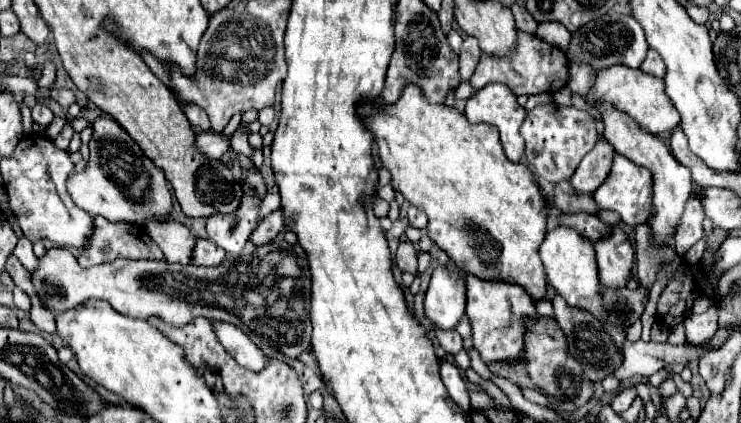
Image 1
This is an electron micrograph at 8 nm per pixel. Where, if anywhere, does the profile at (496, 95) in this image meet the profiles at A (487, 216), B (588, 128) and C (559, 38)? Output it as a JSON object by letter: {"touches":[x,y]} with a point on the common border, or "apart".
{"A":{"touches":[499,137]},"B":{"touches":[522,136]},"C":"apart"}

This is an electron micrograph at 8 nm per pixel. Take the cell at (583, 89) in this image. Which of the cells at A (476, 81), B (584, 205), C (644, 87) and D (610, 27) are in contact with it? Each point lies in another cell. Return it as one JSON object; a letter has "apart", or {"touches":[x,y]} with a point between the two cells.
{"A":{"touches":[567,74]},"B":"apart","C":{"touches":[592,84]},"D":{"touches":[584,63]}}

